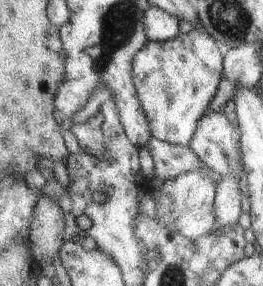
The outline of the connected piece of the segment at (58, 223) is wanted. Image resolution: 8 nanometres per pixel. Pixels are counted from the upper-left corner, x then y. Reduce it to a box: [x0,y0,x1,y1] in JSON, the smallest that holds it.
[30,195,65,264]

